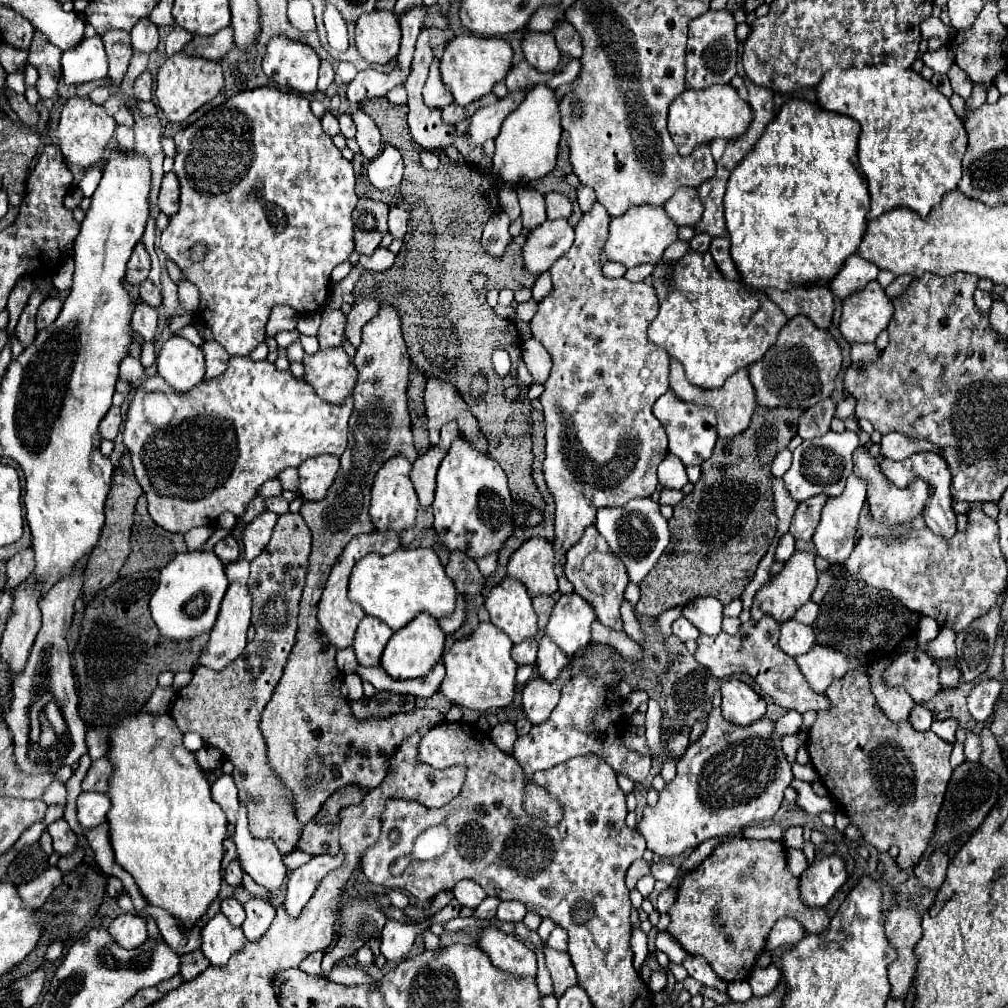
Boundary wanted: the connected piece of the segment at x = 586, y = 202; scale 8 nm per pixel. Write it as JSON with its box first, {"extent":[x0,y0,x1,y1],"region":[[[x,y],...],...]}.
{"extent":[576,185,596,211],"region":[[[580,185],[580,187],[576,189],[576,197],[578,197],[578,205],[580,205],[582,211],[590,209],[590,205],[596,201],[594,191],[592,191],[590,187],[586,187],[586,185]]]}

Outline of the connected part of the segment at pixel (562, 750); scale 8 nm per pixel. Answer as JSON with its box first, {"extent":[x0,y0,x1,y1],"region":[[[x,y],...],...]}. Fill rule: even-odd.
{"extent":[514,643,652,783],"region":[[[594,643],[584,655],[572,657],[572,677],[564,683],[560,691],[560,701],[548,721],[532,727],[528,735],[518,737],[518,741],[514,743],[514,757],[524,773],[528,773],[528,777],[532,777],[532,773],[536,771],[550,769],[580,755],[596,755],[604,759],[610,767],[614,767],[616,773],[626,775],[628,779],[638,783],[648,777],[652,759],[628,749],[622,741],[624,733],[630,727],[630,721],[622,713],[624,701],[616,693],[622,681],[622,669],[618,669],[618,659],[614,655],[616,651],[612,645]],[[588,669],[592,669],[594,675],[586,673]]]}

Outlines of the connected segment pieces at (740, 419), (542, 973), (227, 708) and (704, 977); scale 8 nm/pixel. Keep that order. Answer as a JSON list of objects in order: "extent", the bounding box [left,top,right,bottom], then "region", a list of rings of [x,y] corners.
[{"extent":[670,359,756,437],"region":[[[672,359],[670,361],[670,389],[676,393],[676,397],[680,397],[686,403],[708,405],[708,407],[716,409],[716,415],[718,415],[718,437],[734,437],[734,435],[742,433],[750,425],[750,417],[752,417],[752,413],[756,409],[756,405],[754,405],[754,387],[750,385],[748,369],[738,369],[738,373],[734,373],[718,389],[702,389],[702,387],[694,387],[692,383],[688,383],[686,377],[684,377],[682,363],[678,359]]]},{"extent":[534,947,554,996],"region":[[[539,947],[534,949],[537,958],[537,978],[536,983],[538,990],[542,996],[548,996],[554,993],[553,985],[549,976],[549,972],[545,966],[545,958],[542,950]]]},{"extent":[170,513,312,855],"region":[[[286,513],[278,517],[272,539],[252,561],[250,571],[250,593],[254,593],[252,625],[256,637],[246,645],[242,655],[226,665],[222,671],[208,667],[194,669],[194,677],[188,687],[178,691],[178,697],[170,709],[170,717],[176,721],[182,733],[196,731],[208,747],[216,747],[234,765],[232,779],[238,789],[240,803],[248,811],[250,833],[256,839],[276,841],[282,855],[290,853],[300,831],[294,819],[294,809],[290,805],[286,789],[266,761],[266,743],[258,729],[260,713],[272,697],[276,683],[282,677],[284,663],[296,639],[298,629],[298,603],[306,587],[306,575],[312,553],[312,533],[300,513]]]},{"extent":[682,955,728,993],"region":[[[688,955],[682,965],[684,965],[684,969],[688,971],[688,975],[690,975],[692,979],[700,981],[700,983],[706,985],[706,987],[714,987],[714,989],[720,991],[720,993],[726,993],[728,983],[722,981],[720,977],[716,977],[716,973],[710,969],[710,965],[704,961],[704,957]]]}]

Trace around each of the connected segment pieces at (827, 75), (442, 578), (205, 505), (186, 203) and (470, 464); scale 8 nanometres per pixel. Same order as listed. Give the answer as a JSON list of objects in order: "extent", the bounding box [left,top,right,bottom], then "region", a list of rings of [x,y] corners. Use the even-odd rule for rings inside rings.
[{"extent":[786,63,968,219],"region":[[[880,63],[840,69],[840,65],[832,65],[828,71],[822,71],[822,81],[818,81],[816,85],[804,83],[804,87],[786,93],[798,93],[798,97],[795,98],[802,99],[799,92],[810,87],[816,87],[816,104],[822,109],[848,115],[856,119],[862,127],[858,159],[870,191],[868,219],[876,219],[878,215],[896,207],[908,207],[924,219],[928,217],[930,209],[940,203],[944,193],[958,187],[958,181],[962,177],[962,157],[968,145],[964,121],[954,113],[950,101],[920,73],[914,73],[912,67],[898,69],[896,63]]]},{"extent":[348,549,458,631],"region":[[[402,549],[386,557],[372,553],[362,557],[352,571],[348,597],[360,603],[366,615],[378,617],[392,631],[398,631],[420,613],[430,613],[434,619],[450,617],[456,609],[458,591],[434,549]]]},{"extent":[124,357,354,533],"region":[[[230,357],[228,369],[220,377],[216,377],[212,381],[200,381],[188,393],[176,393],[170,387],[162,387],[160,391],[146,391],[146,393],[138,395],[138,389],[136,389],[136,393],[130,401],[128,413],[126,413],[124,445],[128,447],[128,451],[132,455],[136,479],[148,497],[148,513],[152,515],[156,525],[160,525],[162,529],[172,531],[172,533],[186,533],[192,527],[208,527],[208,525],[216,523],[218,517],[226,511],[244,513],[248,503],[256,497],[262,483],[276,477],[280,471],[284,471],[288,467],[300,467],[306,459],[310,459],[314,455],[322,455],[322,453],[332,453],[332,455],[340,457],[344,453],[346,441],[348,441],[348,419],[352,415],[352,405],[354,405],[352,397],[350,397],[350,401],[346,401],[342,405],[330,405],[330,403],[322,401],[306,381],[296,381],[290,371],[278,371],[268,361],[252,361],[250,357]]]},{"extent":[160,85,358,355],"region":[[[274,85],[248,89],[248,91],[234,95],[232,99],[224,101],[222,105],[210,109],[206,115],[202,115],[190,127],[178,131],[174,135],[174,141],[176,141],[176,149],[178,149],[176,157],[174,157],[174,173],[180,181],[180,209],[176,215],[170,217],[168,227],[160,235],[160,249],[180,267],[182,273],[186,273],[186,279],[198,287],[198,291],[200,291],[198,317],[202,319],[202,323],[206,327],[212,329],[214,339],[230,355],[248,355],[250,351],[256,349],[258,343],[264,341],[264,327],[270,317],[270,311],[276,305],[288,305],[294,311],[298,311],[300,315],[312,315],[312,313],[318,313],[324,309],[324,305],[328,301],[328,291],[330,291],[328,285],[330,285],[332,269],[336,265],[344,263],[350,257],[350,253],[354,251],[354,235],[352,235],[354,225],[350,221],[350,215],[352,215],[352,209],[354,209],[354,203],[358,201],[358,197],[354,193],[352,163],[348,159],[344,159],[340,149],[332,143],[332,139],[326,133],[322,133],[320,119],[310,111],[310,101],[306,97],[302,97],[300,93],[280,91]],[[198,241],[208,245],[206,259],[184,267],[184,253],[188,253],[188,249]]]},{"extent":[432,435,514,559],"region":[[[458,435],[452,441],[448,455],[440,463],[432,507],[434,507],[434,527],[442,533],[444,545],[450,551],[460,549],[476,559],[476,557],[486,555],[486,553],[496,553],[502,547],[502,543],[512,535],[514,501],[512,501],[508,485],[506,485],[506,475],[504,475],[502,467],[488,453],[476,451],[472,447],[472,443],[468,439],[464,439],[462,435]]]}]

